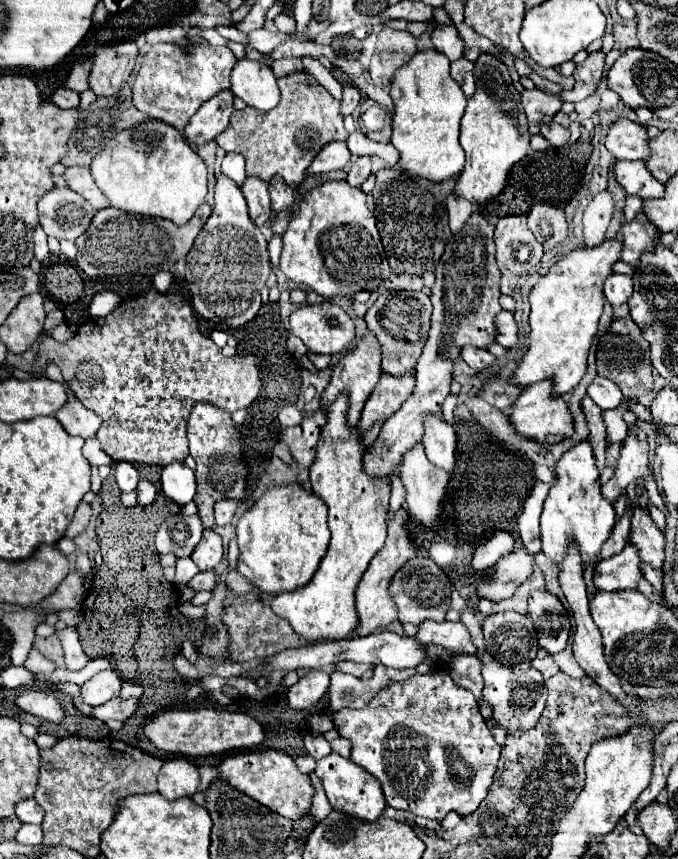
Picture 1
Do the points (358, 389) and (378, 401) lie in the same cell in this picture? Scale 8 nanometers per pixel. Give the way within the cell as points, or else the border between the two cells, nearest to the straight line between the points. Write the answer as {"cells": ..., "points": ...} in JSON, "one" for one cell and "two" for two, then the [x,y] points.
{"cells":"two","points":[[355,430],[366,401],[369,399],[370,393],[375,389],[382,373]]}

